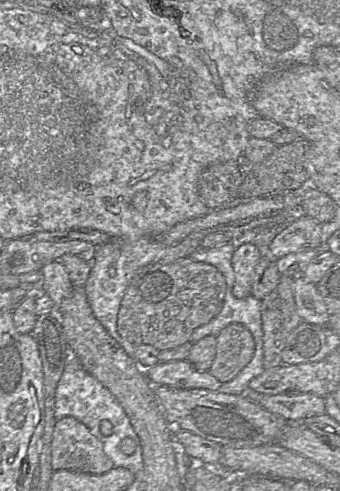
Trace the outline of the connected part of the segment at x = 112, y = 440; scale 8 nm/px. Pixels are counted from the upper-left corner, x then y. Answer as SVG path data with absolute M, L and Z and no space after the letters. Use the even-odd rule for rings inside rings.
M75 357L68 359L58 381L55 391L54 417L56 421L64 417L77 419L103 444L103 450L113 462L114 467L124 467L134 474L142 473L143 457L140 439L134 431L127 414L112 393L86 372ZM103 420L107 420L112 424L112 433L108 436L104 436L100 432L100 423ZM126 437L132 438L136 443L136 449L130 455L124 454L120 449L120 443Z

